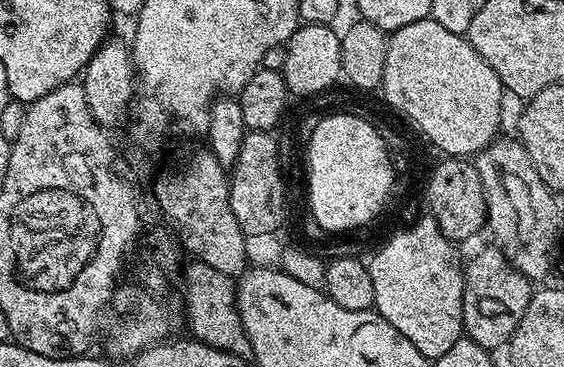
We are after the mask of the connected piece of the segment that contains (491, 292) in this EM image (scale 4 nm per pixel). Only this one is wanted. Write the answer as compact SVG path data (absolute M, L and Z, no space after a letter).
M488 245L464 267L464 335L487 349L507 344L530 305L533 290L529 279L515 271L495 245Z

